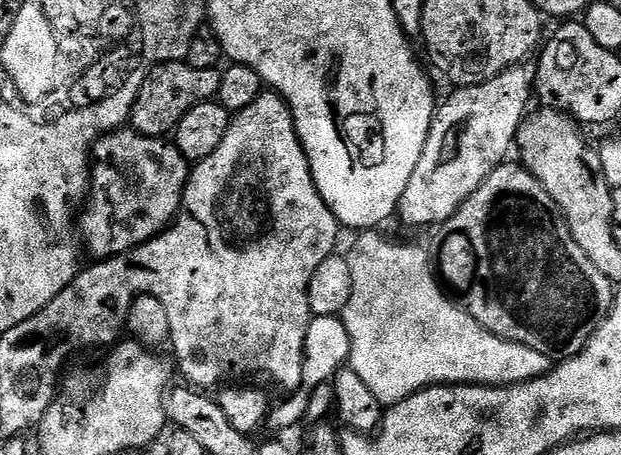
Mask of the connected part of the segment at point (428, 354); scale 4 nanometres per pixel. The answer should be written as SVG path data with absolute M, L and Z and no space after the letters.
M364 231L357 237L360 238L353 243L345 254L353 286L351 287L350 300L340 314L340 318L344 322L347 335L350 336L351 355L349 357L349 366L365 381L366 387L370 387L371 393L379 399L381 405L385 407L397 405L410 395L414 395L422 389L430 389L433 385L521 385L524 381L532 381L535 377L543 377L545 373L549 372L550 359L546 355L542 355L542 351L534 351L534 347L526 347L522 343L507 341L490 331L486 331L445 292L437 274L434 272L434 262L427 248L419 249L416 245L395 245L394 242L387 241L380 234L380 231Z

